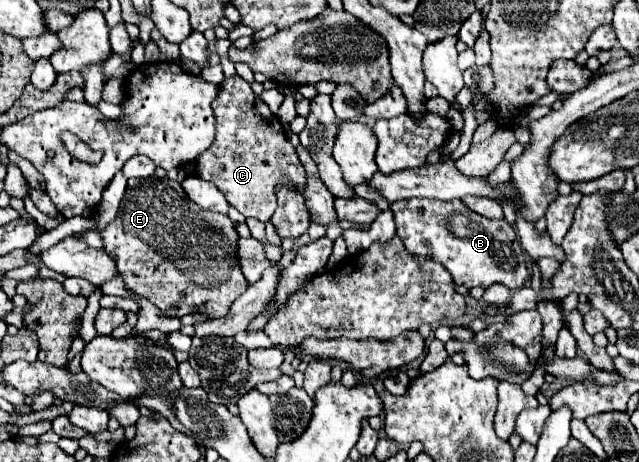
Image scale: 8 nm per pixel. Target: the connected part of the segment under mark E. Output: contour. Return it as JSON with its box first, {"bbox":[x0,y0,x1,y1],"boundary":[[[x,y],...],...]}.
{"bbox":[99,179,247,317],"boundary":[[[129,179],[127,191],[121,199],[119,213],[113,223],[99,231],[103,249],[115,259],[117,269],[123,273],[125,285],[155,303],[165,315],[181,317],[191,309],[207,309],[217,317],[225,317],[231,303],[247,291],[245,277],[239,273],[239,263],[235,261],[235,241],[237,231],[227,215],[199,209],[183,193],[181,185],[171,179]]]}

